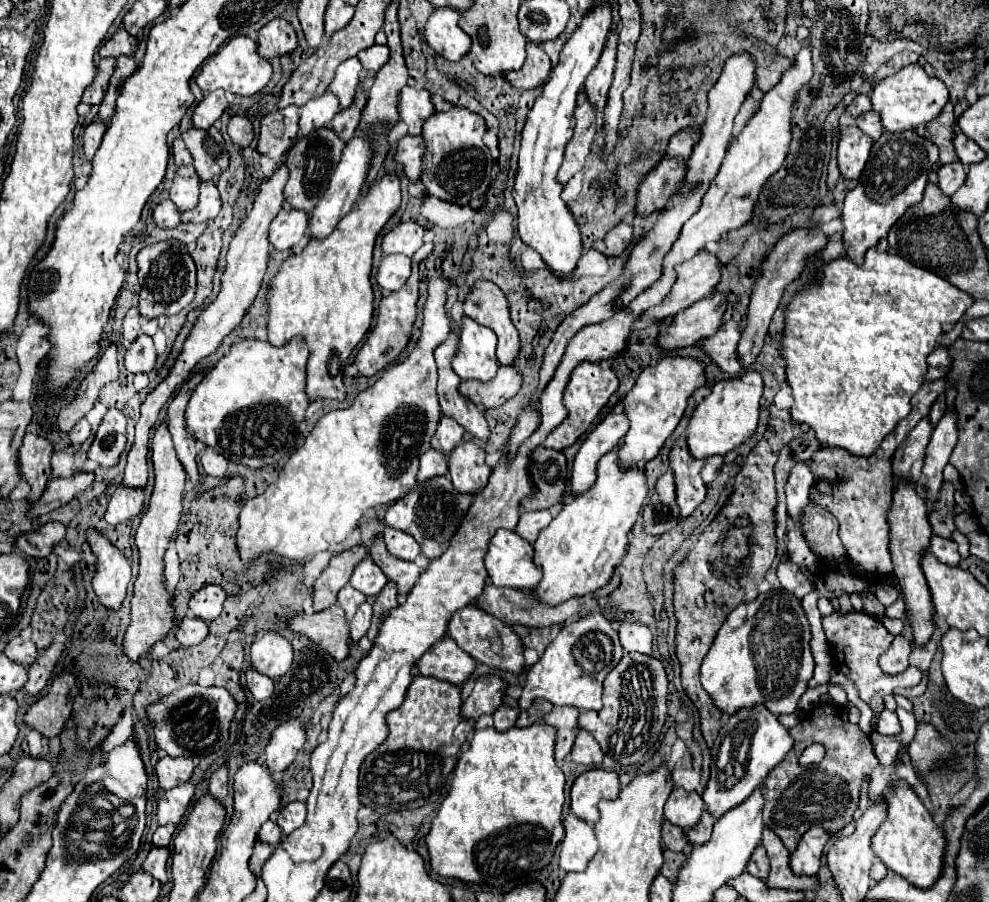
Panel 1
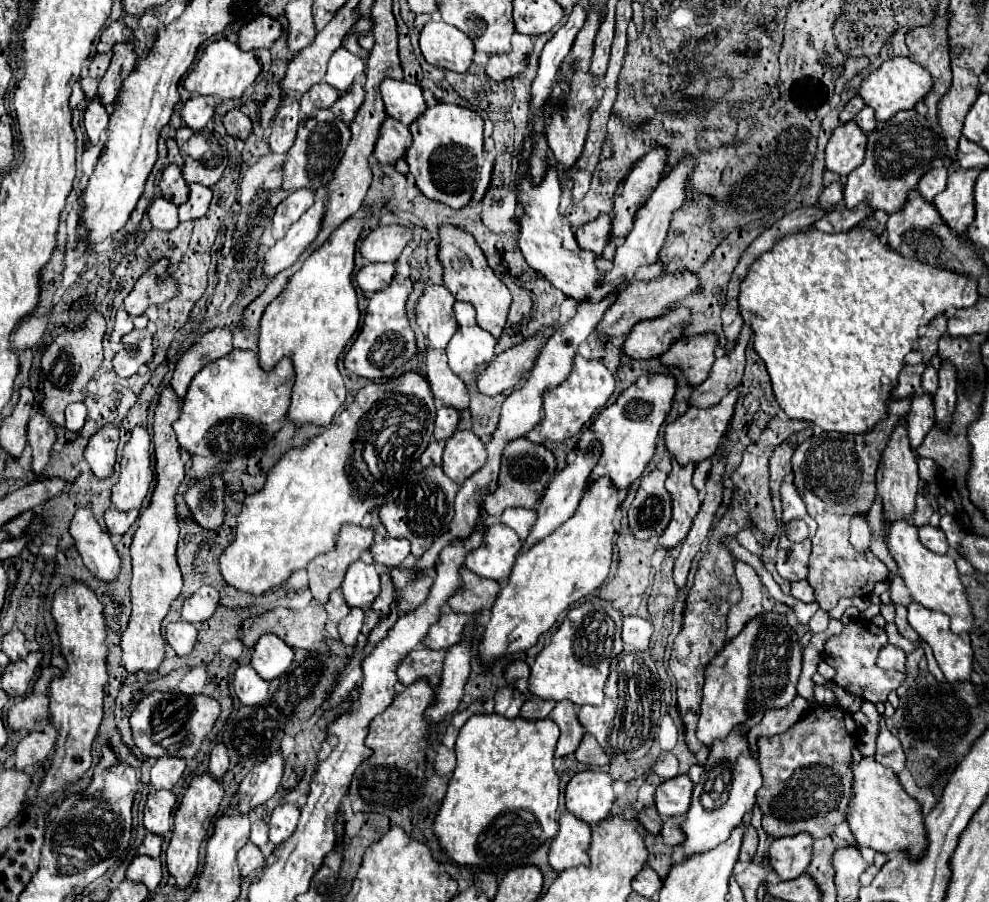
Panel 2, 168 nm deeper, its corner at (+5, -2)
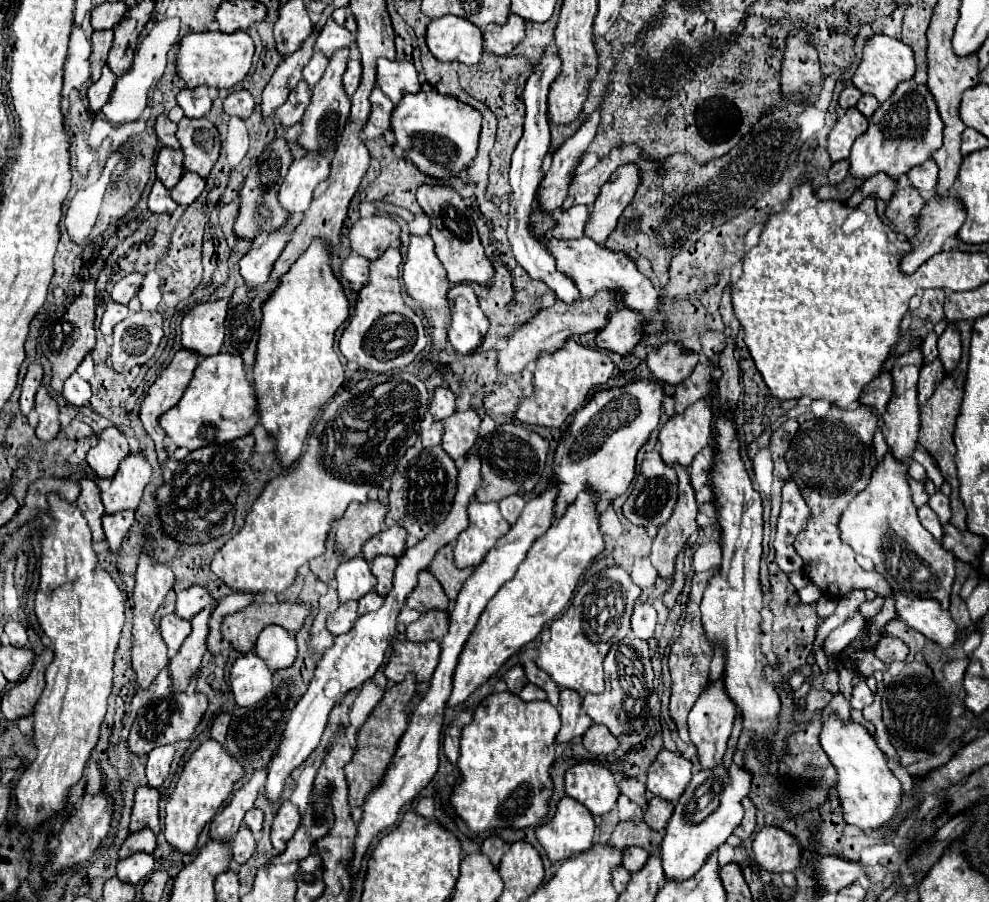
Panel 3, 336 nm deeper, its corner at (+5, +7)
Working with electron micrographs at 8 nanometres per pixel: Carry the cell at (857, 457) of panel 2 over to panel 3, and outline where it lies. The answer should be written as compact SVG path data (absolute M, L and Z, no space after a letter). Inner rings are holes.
M859 406L851 410L835 410L831 408L825 418L807 420L799 426L791 448L785 454L785 460L791 470L791 478L799 486L807 506L813 512L813 518L797 542L795 550L803 558L803 570L823 594L829 596L845 596L857 588L873 590L879 596L895 596L889 590L889 582L877 572L865 572L855 562L855 552L841 540L839 518L847 504L855 498L863 486L867 486L873 470L875 456L873 454L873 434L879 428L879 418L871 406Z

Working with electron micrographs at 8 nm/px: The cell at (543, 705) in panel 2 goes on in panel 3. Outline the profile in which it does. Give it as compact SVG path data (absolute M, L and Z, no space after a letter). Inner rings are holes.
M527 684L527 686L521 690L519 696L521 696L523 700L527 700L527 702L531 702L531 700L545 700L545 692L539 690L539 688L533 686L533 684Z

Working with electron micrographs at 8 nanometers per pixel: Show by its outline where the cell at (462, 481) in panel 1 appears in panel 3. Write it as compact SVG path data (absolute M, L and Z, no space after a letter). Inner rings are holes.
M465 410L465 412L455 412L449 416L443 426L443 450L449 454L451 460L465 458L469 450L475 444L477 430L479 430L479 416L475 410Z

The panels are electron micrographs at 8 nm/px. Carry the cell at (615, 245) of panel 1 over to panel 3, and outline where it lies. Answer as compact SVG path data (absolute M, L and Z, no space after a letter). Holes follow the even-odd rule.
M571 206L567 212L557 212L555 220L559 220L559 226L551 230L555 238L583 238L585 226L591 218L591 212L587 206Z

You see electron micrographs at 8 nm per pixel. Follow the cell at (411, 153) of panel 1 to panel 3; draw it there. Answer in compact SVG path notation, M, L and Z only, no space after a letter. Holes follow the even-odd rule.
M375 88L371 92L371 118L367 120L367 126L363 128L361 138L363 140L383 138L383 134L387 130L391 130L393 108L395 108L395 104L379 88Z

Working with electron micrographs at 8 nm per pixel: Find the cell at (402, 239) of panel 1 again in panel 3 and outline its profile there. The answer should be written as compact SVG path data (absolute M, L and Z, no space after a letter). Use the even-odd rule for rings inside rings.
M389 216L359 218L351 230L349 240L353 252L369 260L379 258L389 246L395 246L401 236L401 226Z

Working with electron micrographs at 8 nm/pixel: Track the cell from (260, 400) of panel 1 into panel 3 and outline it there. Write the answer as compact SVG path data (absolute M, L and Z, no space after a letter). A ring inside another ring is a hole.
M221 352L211 358L203 358L195 368L193 380L187 386L177 406L161 416L161 426L167 436L187 450L197 450L213 444L225 444L237 438L245 438L259 422L255 386L247 380L243 358L237 354Z

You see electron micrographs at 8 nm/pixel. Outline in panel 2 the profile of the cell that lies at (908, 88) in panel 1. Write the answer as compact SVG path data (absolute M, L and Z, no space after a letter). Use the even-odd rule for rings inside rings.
M893 57L881 63L879 69L871 71L859 87L859 95L863 101L875 109L877 121L887 121L901 109L913 109L919 99L923 99L931 91L931 75L919 63L909 57Z

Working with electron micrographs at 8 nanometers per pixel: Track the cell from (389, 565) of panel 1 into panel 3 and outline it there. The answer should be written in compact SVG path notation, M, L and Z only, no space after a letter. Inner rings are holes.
M423 570L419 574L419 586L407 596L405 604L409 608L419 610L419 612L427 612L427 610L433 610L433 608L447 610L449 598L445 596L445 592L443 592L441 584L437 582L437 578L429 570Z

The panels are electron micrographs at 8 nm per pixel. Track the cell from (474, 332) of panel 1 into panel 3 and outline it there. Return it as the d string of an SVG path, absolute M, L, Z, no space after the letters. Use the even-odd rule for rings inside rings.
M469 284L453 286L449 300L453 312L453 322L449 326L449 344L457 354L471 354L481 346L489 330L489 320L479 308L477 296Z

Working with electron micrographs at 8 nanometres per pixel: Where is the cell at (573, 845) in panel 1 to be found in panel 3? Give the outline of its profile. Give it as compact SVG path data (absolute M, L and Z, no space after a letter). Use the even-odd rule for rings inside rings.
M565 796L557 804L557 812L535 830L551 862L561 862L571 854L587 850L593 844L593 832L591 812L569 796Z

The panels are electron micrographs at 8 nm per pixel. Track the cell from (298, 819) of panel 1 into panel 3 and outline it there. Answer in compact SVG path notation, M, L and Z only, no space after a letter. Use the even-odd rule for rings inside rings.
M291 800L281 802L281 808L275 814L273 826L271 826L271 842L277 854L281 854L287 846L287 842L293 838L293 834L297 832L301 824L301 814L297 810L297 806Z

